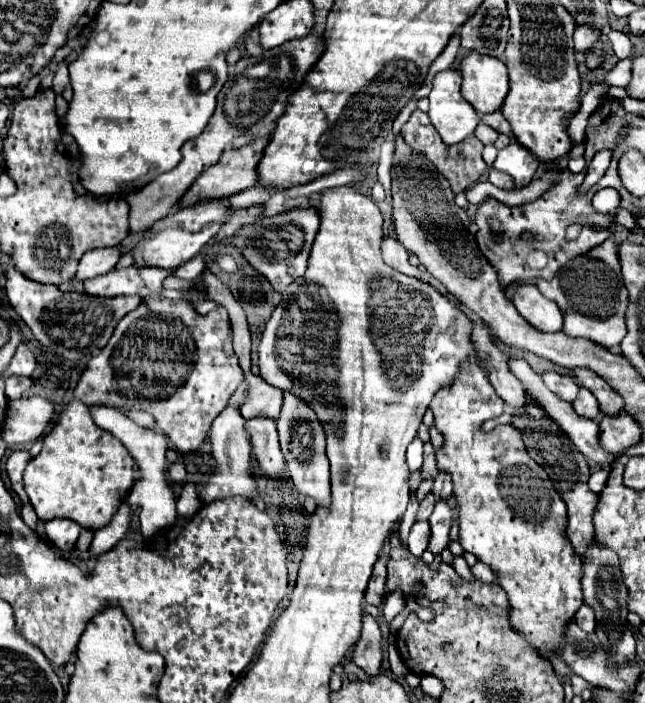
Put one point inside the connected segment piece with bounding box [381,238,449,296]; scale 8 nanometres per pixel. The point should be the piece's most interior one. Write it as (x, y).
(394, 254)

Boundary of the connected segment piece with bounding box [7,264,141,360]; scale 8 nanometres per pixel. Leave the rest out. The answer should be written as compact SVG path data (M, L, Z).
M9 264L7 270L7 298L21 320L29 326L33 336L53 352L61 354L65 360L81 360L83 356L95 354L105 348L119 320L135 310L141 300L139 296L113 296L113 298L91 298L87 294L63 292L57 286L43 286L27 280Z

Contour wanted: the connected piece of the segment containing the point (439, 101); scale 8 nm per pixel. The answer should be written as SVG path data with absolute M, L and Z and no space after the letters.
M443 70L435 76L429 102L429 118L445 144L457 144L475 132L479 116L461 96L459 70Z

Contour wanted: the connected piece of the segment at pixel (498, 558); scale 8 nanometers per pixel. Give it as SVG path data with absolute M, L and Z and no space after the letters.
M469 362L465 366L461 366L457 378L453 380L453 383L448 387L442 388L434 395L429 408L432 410L435 426L439 432L443 432L445 436L445 444L441 450L437 450L437 464L439 464L439 470L445 470L451 474L453 478L453 492L455 492L455 498L457 498L457 508L459 508L459 520L461 520L461 530L459 530L459 542L463 546L465 552L471 552L479 558L479 562L487 564L493 574L497 576L497 584L507 592L507 598L509 598L509 622L513 624L513 628L535 648L535 652L541 656L541 658L551 658L551 656L557 656L559 654L559 648L563 644L563 632L565 632L565 626L573 620L575 612L579 610L579 606L583 604L583 592L581 592L581 556L573 550L573 546L569 544L569 538L565 536L565 524L567 524L567 508L565 508L565 502L561 500L561 496L557 496L549 476L543 472L543 468L529 458L527 450L525 450L525 444L521 440L521 432L517 432L517 428L513 426L497 426L493 428L493 432L481 432L481 424L489 418L497 418L499 414L503 414L503 400L497 396L497 392L493 392L493 386L489 384L487 376L485 376L485 370L477 364L477 362Z

